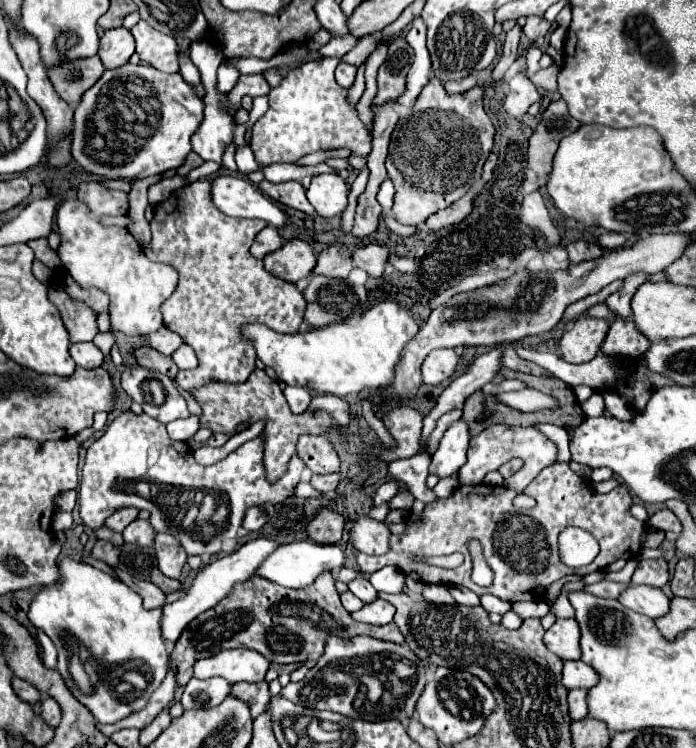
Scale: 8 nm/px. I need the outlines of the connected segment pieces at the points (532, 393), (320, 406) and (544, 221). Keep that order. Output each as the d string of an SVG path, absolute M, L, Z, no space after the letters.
M520 390L520 392L504 392L504 394L496 394L496 400L520 410L520 412L536 412L536 410L544 410L544 408L556 408L558 400L540 392L540 390Z
M318 394L312 398L312 404L310 404L312 410L326 410L326 412L336 412L336 410L342 410L342 412L350 412L352 404L344 398L338 398L338 396L332 396L332 394Z
M532 192L532 194L524 196L524 202L522 202L520 214L518 214L518 222L524 226L538 228L546 236L548 248L554 248L560 244L560 232L554 228L540 192Z

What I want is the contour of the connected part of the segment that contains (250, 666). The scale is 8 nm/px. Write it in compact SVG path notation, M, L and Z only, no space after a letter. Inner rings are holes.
M248 648L222 650L216 656L202 658L194 664L194 676L204 680L212 676L222 676L230 684L234 682L262 682L270 662L262 654Z

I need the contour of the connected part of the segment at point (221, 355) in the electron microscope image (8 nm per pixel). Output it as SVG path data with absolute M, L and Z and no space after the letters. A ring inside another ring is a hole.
M196 180L180 190L176 190L166 202L154 208L154 218L150 222L152 240L146 248L146 256L154 262L172 266L178 274L178 286L172 296L162 306L164 326L182 336L182 340L194 348L198 356L198 368L178 370L176 384L184 392L192 392L210 382L244 382L254 370L256 350L252 342L244 340L242 326L246 324L264 324L282 334L296 334L304 322L306 298L302 290L282 278L266 272L262 260L252 258L248 252L254 236L266 226L264 220L236 220L222 214L210 200L210 180Z

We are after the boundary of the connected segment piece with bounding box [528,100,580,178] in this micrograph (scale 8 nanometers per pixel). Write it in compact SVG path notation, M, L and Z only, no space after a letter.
M558 100L552 102L540 118L538 128L530 136L528 148L528 168L532 168L540 178L546 178L552 170L552 158L558 150L558 142L562 136L568 136L580 126L568 110L566 102Z

